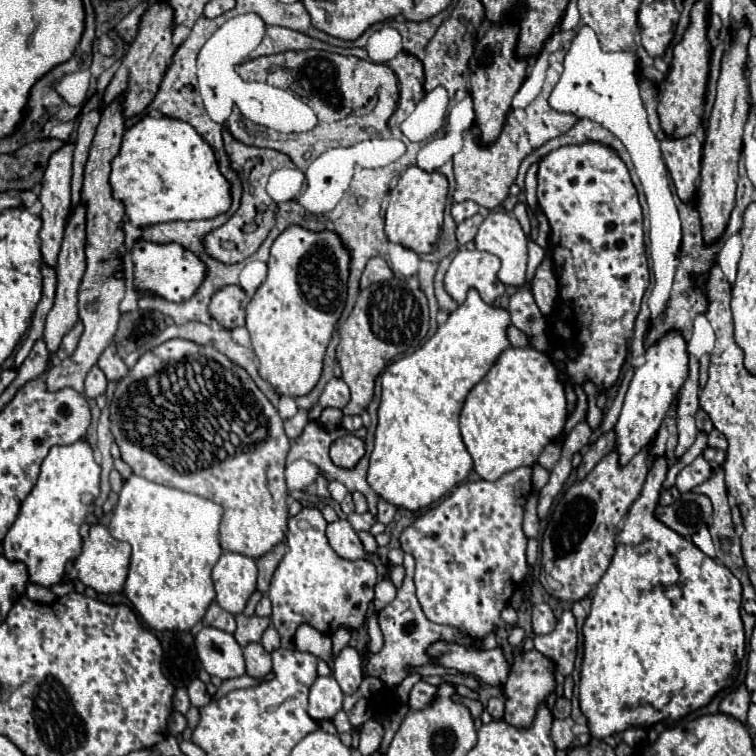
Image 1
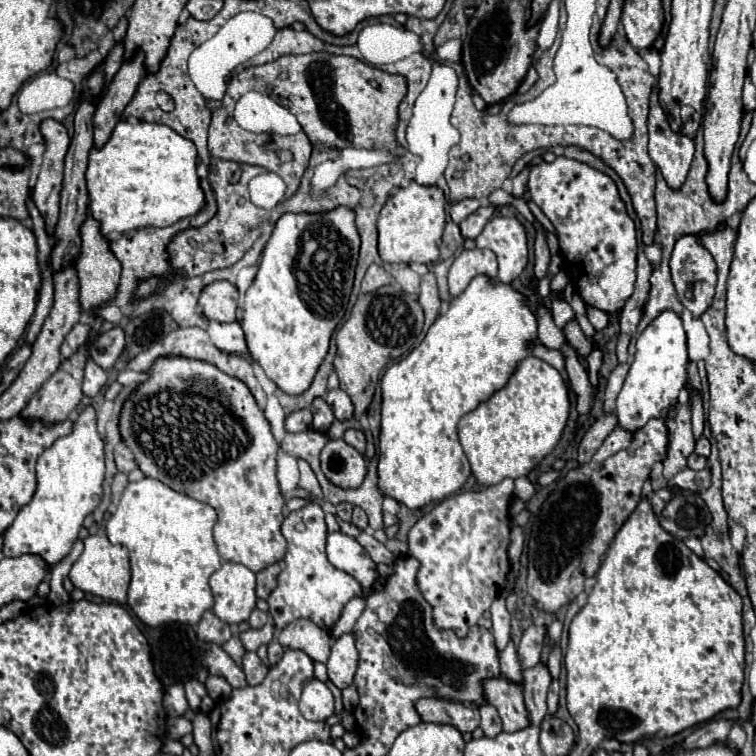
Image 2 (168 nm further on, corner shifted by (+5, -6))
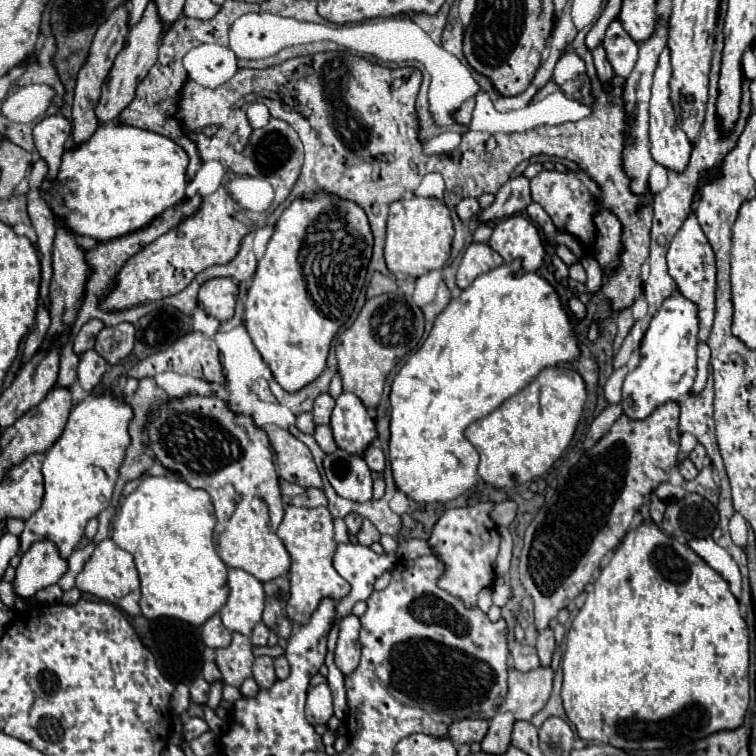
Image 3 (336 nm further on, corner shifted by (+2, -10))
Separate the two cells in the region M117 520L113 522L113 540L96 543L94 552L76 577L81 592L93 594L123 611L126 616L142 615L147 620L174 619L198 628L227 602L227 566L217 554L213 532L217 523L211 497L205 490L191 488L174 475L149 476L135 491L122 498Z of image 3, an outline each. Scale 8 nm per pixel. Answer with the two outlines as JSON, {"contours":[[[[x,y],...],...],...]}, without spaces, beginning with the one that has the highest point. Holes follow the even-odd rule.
{"contours":[[[[174,475],[149,476],[135,491],[122,498],[117,520],[113,522],[113,542],[131,554],[140,580],[140,615],[147,620],[174,619],[198,628],[227,602],[227,566],[217,554],[213,532],[217,523],[211,497],[205,490],[191,488]]],[[[111,540],[96,543],[94,552],[83,565],[83,569],[76,577],[76,586],[81,592],[93,594],[100,601],[107,601],[123,611],[126,616],[134,617],[140,615],[140,580],[134,558],[129,552],[122,550]]]]}

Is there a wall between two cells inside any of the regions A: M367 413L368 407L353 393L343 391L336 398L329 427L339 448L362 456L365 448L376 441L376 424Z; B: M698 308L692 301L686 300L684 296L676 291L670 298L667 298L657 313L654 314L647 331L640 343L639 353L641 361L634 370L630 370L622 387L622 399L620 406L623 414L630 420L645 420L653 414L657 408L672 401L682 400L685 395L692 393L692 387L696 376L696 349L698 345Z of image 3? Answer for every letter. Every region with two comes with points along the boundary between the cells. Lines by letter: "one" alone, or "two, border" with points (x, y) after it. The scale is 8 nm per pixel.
A: one
B: one

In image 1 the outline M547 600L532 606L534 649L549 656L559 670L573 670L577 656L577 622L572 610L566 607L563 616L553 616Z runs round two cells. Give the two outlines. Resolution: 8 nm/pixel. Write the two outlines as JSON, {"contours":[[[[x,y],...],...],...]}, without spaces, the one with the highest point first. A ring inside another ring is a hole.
{"contours":[[[[544,599],[532,606],[532,629],[536,635],[550,634],[556,628],[558,622],[557,614],[553,616],[551,608],[546,603],[547,600]]],[[[566,607],[563,616],[557,616],[556,628],[550,634],[535,635],[534,649],[549,656],[559,670],[573,670],[577,656],[577,622],[572,610]]]]}

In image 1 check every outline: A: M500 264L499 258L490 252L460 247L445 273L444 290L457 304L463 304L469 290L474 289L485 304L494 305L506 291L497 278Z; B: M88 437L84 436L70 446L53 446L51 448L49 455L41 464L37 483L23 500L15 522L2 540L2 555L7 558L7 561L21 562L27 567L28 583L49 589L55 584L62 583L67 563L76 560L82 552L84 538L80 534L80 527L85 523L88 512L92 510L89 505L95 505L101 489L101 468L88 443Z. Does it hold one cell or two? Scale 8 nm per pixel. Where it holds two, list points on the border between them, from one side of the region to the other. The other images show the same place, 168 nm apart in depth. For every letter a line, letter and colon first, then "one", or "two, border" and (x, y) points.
A: one
B: one

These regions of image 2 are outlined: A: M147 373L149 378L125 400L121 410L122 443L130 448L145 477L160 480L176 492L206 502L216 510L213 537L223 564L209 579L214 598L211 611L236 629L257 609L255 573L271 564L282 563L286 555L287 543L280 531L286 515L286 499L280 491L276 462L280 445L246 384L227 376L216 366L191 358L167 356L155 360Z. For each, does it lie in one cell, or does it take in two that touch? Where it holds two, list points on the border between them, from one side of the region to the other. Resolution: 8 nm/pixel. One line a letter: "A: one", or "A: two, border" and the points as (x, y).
A: two, border (223, 561), (241, 563), (255, 572)

